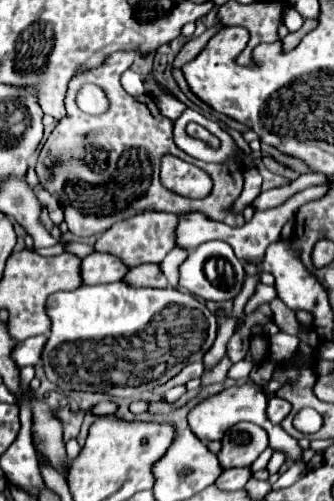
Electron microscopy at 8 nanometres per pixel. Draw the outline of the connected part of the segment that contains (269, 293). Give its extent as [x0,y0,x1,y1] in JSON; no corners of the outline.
[243,282,277,316]

